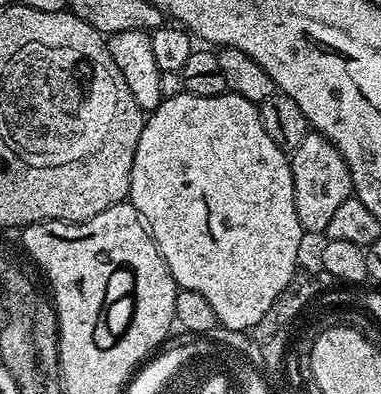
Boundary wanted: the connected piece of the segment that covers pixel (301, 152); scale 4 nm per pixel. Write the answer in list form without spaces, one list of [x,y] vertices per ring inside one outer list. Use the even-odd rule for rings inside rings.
[[[309,133],[295,151],[290,152],[293,173],[293,201],[297,205],[297,217],[304,232],[326,232],[333,212],[341,206],[341,201],[352,198],[351,174],[345,165],[343,155],[326,137]]]

